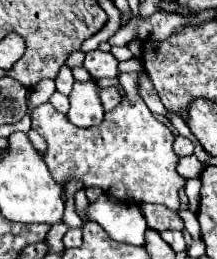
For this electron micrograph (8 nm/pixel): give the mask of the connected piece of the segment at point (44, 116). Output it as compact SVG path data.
M141 71L119 75L119 81L125 89L125 97L113 111L105 113L101 125L97 127L81 129L71 125L67 117L59 113L51 103L33 107L29 111L33 119L33 129L47 141L49 147L43 159L57 181L77 177L85 183L85 187L101 187L115 199L135 203L161 203L171 211L177 211L191 237L201 239L197 217L181 209L181 201L177 195L177 191L183 189L185 179L175 173L175 165L179 161L173 153L175 137L165 123L153 117L153 113L141 99L139 75Z

